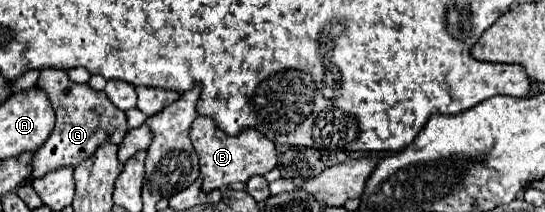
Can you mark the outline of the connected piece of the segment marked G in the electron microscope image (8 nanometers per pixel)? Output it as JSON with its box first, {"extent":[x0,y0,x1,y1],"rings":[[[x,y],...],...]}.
{"extent":[29,69,129,181],"rings":[[[43,69],[35,87],[47,93],[55,109],[57,123],[55,123],[53,135],[31,159],[31,177],[29,177],[31,181],[37,177],[43,177],[53,169],[63,169],[63,167],[75,169],[77,165],[81,165],[81,161],[89,159],[99,149],[99,145],[103,143],[119,145],[123,141],[129,129],[125,113],[117,109],[103,91],[93,91],[87,83],[79,85],[69,81],[67,71],[61,71],[61,69]]]}

